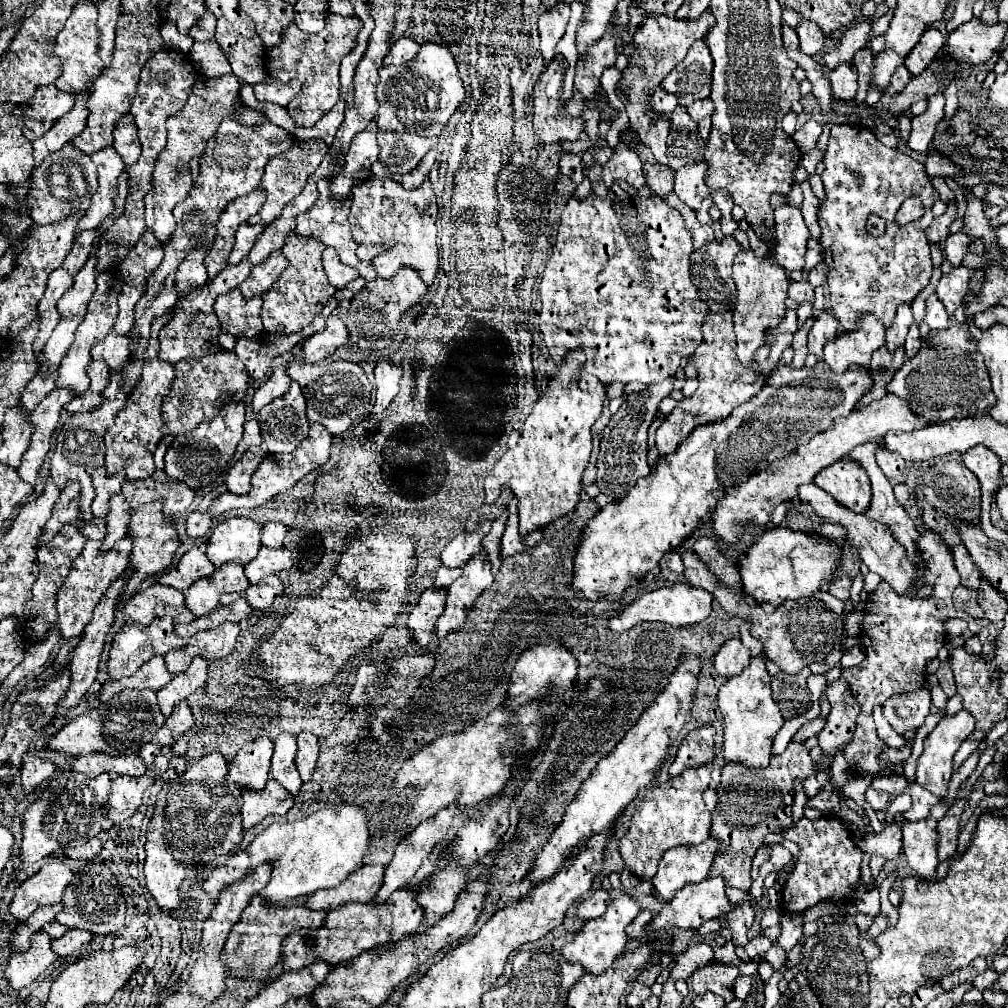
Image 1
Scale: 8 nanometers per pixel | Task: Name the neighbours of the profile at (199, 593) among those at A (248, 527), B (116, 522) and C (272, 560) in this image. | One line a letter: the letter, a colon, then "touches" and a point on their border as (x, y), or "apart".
A: touches (230, 562)
B: apart
C: touches (245, 576)

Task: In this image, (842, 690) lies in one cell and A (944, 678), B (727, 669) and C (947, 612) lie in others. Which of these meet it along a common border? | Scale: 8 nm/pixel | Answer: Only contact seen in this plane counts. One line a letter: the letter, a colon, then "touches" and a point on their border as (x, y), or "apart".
A: apart
B: apart
C: touches (857, 704)

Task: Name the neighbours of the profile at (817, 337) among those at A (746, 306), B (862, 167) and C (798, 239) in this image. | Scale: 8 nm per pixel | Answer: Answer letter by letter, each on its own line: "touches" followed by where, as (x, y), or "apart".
A: apart
B: touches (835, 319)
C: apart

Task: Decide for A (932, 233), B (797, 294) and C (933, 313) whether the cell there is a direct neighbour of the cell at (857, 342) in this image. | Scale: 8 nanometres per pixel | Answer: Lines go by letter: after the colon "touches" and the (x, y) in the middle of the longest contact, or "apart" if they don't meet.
A: apart
B: apart
C: apart

